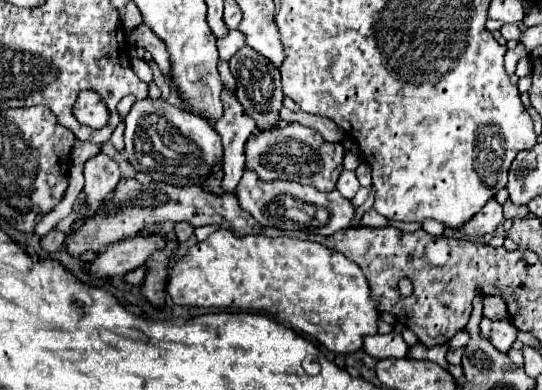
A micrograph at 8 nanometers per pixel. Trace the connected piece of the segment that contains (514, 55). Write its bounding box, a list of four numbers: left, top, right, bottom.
[504,45,526,75]

